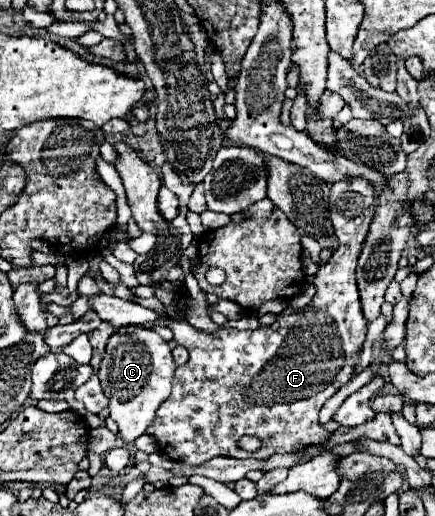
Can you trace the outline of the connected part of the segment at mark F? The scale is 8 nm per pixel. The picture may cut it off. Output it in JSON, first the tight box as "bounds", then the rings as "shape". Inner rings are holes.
{"bounds":[146,178,376,466],"shape":[[[344,178],[336,184],[332,184],[332,190],[330,190],[330,220],[332,220],[332,226],[336,230],[336,236],[340,240],[340,246],[334,250],[332,258],[318,268],[318,274],[314,278],[314,286],[318,288],[318,294],[312,298],[312,302],[298,310],[298,314],[292,314],[292,316],[282,316],[278,318],[278,322],[274,326],[264,326],[264,328],[256,328],[256,330],[234,330],[234,328],[222,328],[214,334],[206,334],[206,332],[200,332],[196,328],[192,328],[184,318],[174,318],[174,320],[168,320],[166,326],[174,332],[174,340],[176,344],[182,344],[188,352],[190,352],[190,358],[184,366],[178,366],[176,374],[174,374],[174,380],[172,380],[172,394],[170,398],[160,404],[160,410],[156,412],[156,418],[152,422],[152,426],[146,430],[150,436],[154,436],[158,440],[158,446],[164,454],[168,454],[172,460],[176,462],[186,462],[190,466],[200,466],[202,462],[208,462],[216,456],[230,456],[230,458],[256,458],[256,460],[266,460],[274,454],[288,454],[288,452],[298,452],[302,450],[304,446],[312,446],[312,444],[324,444],[330,440],[330,432],[324,430],[324,426],[318,422],[318,412],[320,408],[324,406],[324,402],[328,398],[332,398],[344,384],[348,384],[352,372],[354,372],[354,366],[358,364],[358,358],[360,358],[360,350],[362,350],[362,344],[366,340],[366,318],[362,314],[362,304],[360,304],[360,294],[358,294],[358,286],[356,286],[356,260],[362,252],[362,244],[364,244],[364,238],[368,234],[368,226],[372,222],[372,216],[374,216],[374,206],[376,206],[376,198],[374,198],[374,186],[366,180],[366,178]],[[242,436],[256,436],[260,438],[262,446],[260,450],[256,452],[246,452],[238,446],[238,440]]]}

